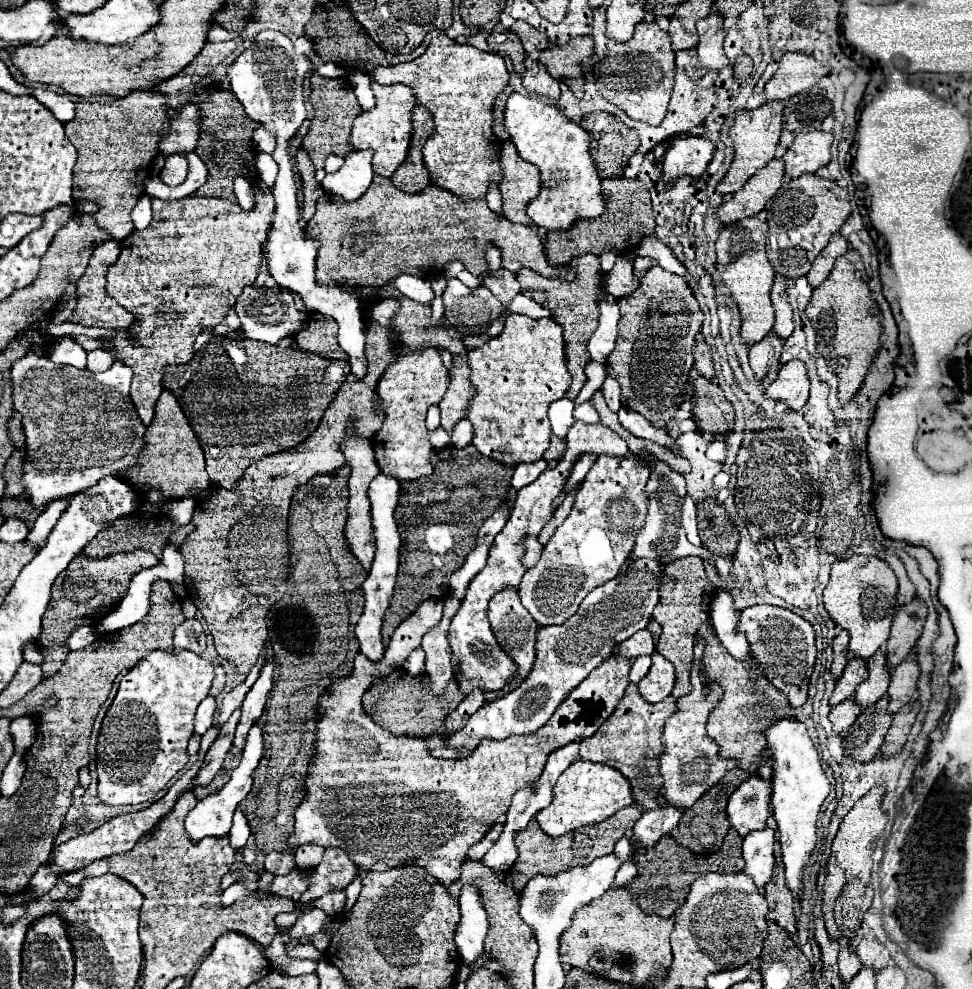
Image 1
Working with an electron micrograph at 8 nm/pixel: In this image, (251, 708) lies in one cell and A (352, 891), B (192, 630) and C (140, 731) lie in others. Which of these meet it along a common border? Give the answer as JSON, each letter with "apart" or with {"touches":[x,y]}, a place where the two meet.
{"A":"apart","B":"apart","C":"apart"}

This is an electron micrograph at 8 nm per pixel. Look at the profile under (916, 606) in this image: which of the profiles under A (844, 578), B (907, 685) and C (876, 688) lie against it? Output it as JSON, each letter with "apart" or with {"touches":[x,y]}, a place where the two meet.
{"A":{"touches":[890,626]},"B":{"touches":[900,663]},"C":{"touches":[885,659]}}

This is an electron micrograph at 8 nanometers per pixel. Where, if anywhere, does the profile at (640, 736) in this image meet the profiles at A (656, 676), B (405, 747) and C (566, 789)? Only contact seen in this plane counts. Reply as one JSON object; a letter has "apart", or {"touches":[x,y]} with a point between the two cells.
{"A":{"touches":[645,699]},"B":{"touches":[607,717]},"C":{"touches":[617,770]}}

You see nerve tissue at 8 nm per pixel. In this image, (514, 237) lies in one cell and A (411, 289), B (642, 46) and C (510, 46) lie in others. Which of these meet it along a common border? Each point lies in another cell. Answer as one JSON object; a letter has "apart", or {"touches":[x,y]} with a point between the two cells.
{"A":{"touches":[410,275]},"B":"apart","C":"apart"}

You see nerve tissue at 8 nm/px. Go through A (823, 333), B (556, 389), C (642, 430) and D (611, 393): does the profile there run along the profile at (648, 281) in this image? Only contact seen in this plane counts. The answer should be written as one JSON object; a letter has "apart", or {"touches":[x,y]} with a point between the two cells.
{"A":"apart","B":"apart","C":{"touches":[644,417]},"D":{"touches":[618,385]}}

